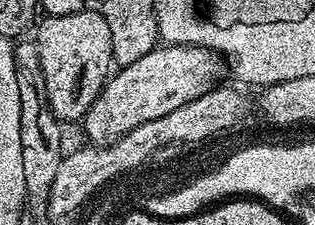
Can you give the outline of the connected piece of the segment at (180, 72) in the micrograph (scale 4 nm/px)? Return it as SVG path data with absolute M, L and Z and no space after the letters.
M170 42L162 46L156 46L151 52L137 58L137 62L120 67L119 73L106 81L81 120L82 126L90 129L91 136L107 139L108 136L115 136L120 129L137 127L149 119L169 114L216 87L218 76L225 72L220 53L209 48Z

